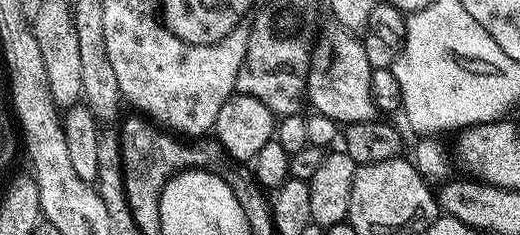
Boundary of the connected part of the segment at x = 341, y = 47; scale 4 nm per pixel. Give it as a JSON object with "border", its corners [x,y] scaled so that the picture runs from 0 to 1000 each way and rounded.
{"border":[[[652,145],[637,187],[637,260],[623,281],[621,306],[613,281],[600,285],[598,328],[590,340],[590,426],[596,455],[606,477],[625,485],[625,502],[640,502],[644,523],[654,536],[719,511],[725,494],[721,455],[721,409],[713,391],[713,315],[715,294],[710,281],[710,247],[702,247],[702,196],[696,166],[683,145]]]}

